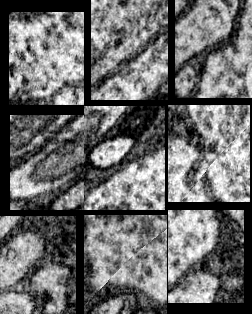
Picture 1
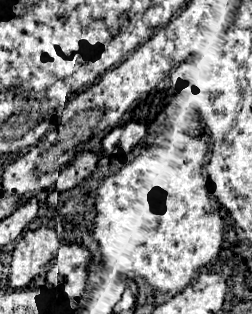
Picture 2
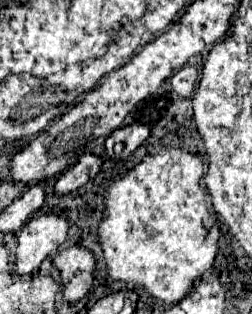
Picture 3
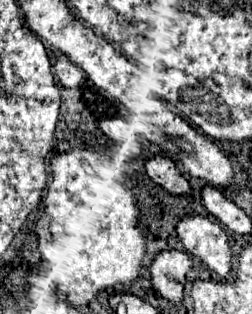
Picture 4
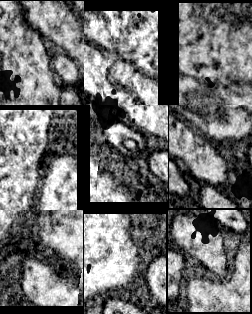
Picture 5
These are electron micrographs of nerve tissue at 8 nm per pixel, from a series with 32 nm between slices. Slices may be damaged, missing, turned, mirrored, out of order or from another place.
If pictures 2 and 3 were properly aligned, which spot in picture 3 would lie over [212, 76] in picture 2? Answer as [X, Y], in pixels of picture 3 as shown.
[210, 88]

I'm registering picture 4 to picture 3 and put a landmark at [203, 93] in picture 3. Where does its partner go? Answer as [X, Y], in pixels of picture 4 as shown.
[50, 88]

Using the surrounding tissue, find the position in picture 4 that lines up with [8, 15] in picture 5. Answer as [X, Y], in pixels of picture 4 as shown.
[9, 18]

